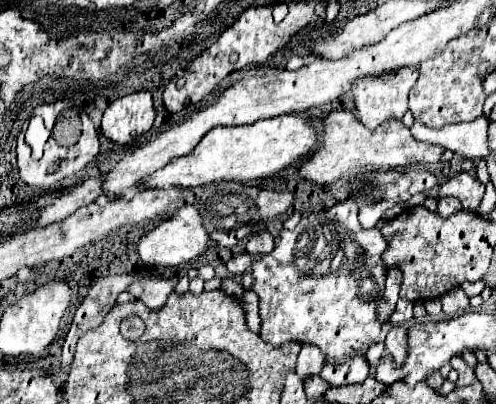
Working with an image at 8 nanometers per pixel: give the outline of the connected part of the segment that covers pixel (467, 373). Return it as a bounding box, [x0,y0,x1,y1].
[450,357,476,387]

